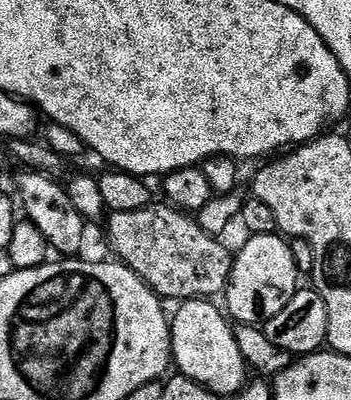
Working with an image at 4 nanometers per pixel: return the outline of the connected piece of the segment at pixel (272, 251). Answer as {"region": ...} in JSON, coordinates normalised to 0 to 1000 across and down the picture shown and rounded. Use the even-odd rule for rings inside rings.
{"region":[[[786,580],[718,590],[704,613],[675,628],[664,643],[664,673],[652,680],[652,705],[635,735],[644,763],[638,770],[667,805],[741,815],[783,788],[795,788],[795,778],[806,778],[806,768],[818,768],[823,750],[849,728],[852,705],[846,700],[852,700],[852,685],[846,660],[835,648],[835,615],[809,590],[792,588]]]}

